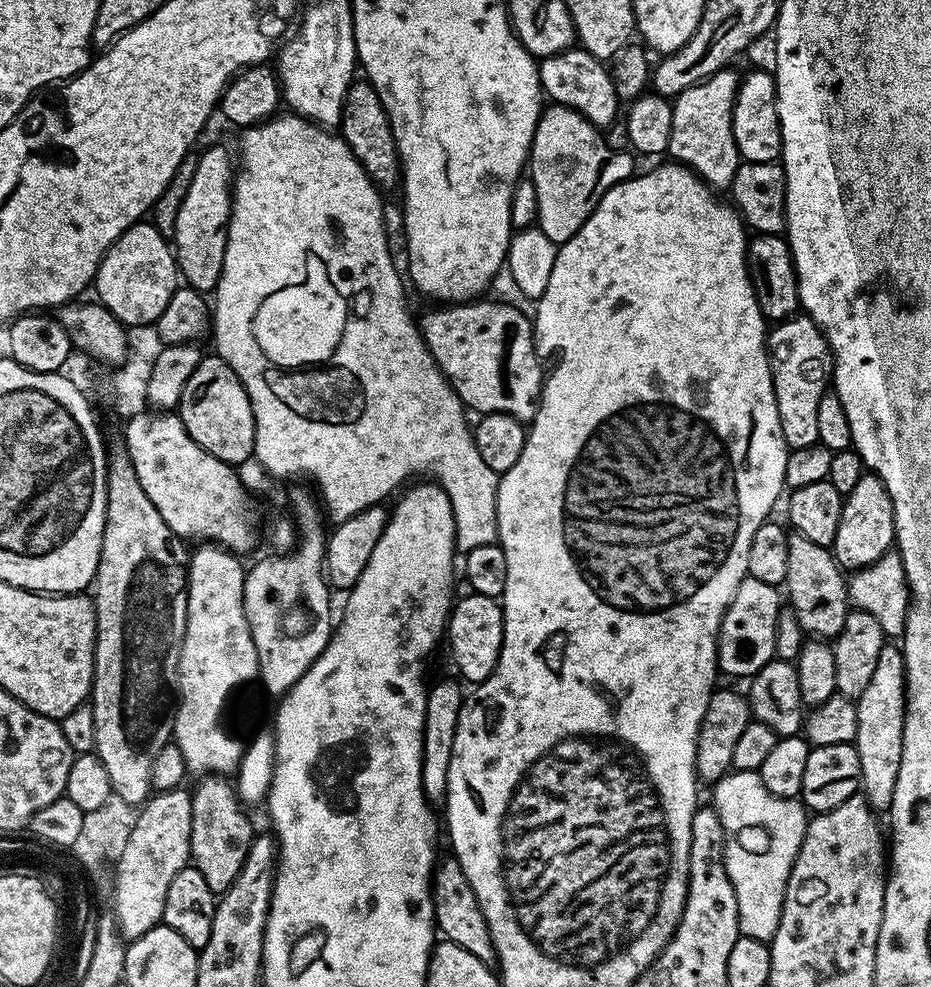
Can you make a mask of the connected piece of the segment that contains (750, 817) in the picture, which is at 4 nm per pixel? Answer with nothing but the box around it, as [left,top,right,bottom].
[711,771,810,942]

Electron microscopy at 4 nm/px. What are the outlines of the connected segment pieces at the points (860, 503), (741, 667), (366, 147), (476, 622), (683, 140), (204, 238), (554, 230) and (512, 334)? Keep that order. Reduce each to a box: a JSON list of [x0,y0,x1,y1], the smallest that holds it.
[[830,474,896,570],[716,575,782,678],[339,79,400,190],[446,592,504,685],[667,67,742,190],[170,144,234,294],[530,102,633,246],[418,299,546,422]]

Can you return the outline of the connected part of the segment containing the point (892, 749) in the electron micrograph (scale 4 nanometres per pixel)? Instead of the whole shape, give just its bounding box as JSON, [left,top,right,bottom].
[854,646,904,814]

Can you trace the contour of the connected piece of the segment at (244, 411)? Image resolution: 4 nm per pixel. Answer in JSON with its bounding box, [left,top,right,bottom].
[178,354,254,466]

